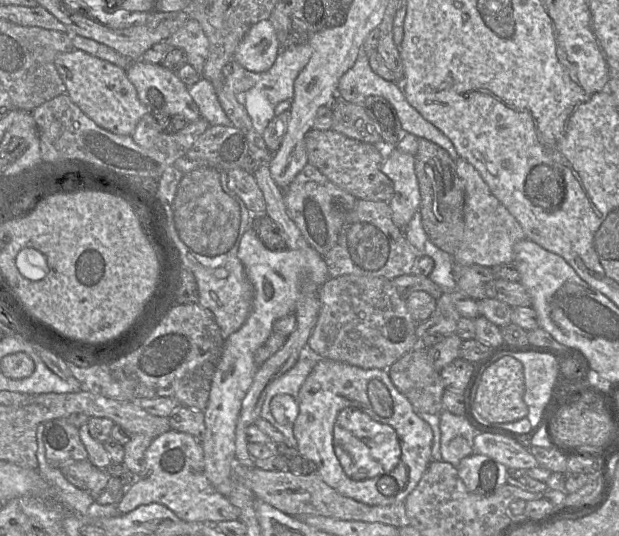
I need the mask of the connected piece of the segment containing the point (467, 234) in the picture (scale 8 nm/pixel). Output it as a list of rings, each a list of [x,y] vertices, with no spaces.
[[[462,158],[456,161],[456,170],[464,183],[464,234],[461,243],[452,255],[459,266],[479,265],[493,267],[513,263],[514,245],[525,239],[525,233],[507,208],[492,194],[477,169]]]

